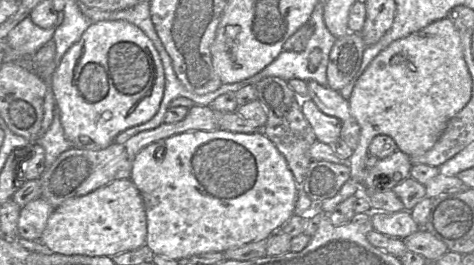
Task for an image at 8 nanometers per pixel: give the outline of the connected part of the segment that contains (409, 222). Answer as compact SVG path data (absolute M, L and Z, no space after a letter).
M372 208L370 220L374 230L394 238L405 239L420 229L406 210L387 212Z

